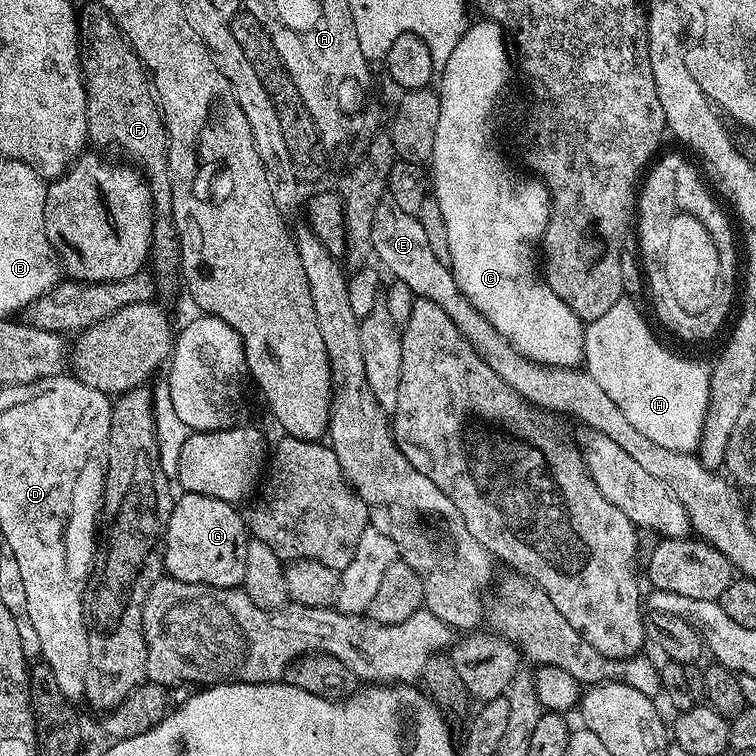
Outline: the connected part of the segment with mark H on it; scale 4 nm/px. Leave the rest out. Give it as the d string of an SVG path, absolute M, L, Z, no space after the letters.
M625 295L620 296L618 302L610 310L606 310L601 318L589 321L585 325L585 371L588 371L594 382L617 403L619 410L629 420L630 426L635 427L640 434L666 449L693 453L699 447L705 414L708 412L711 369L707 365L704 367L694 360L682 358L668 350L655 338L641 307L632 306L630 302L626 302Z

